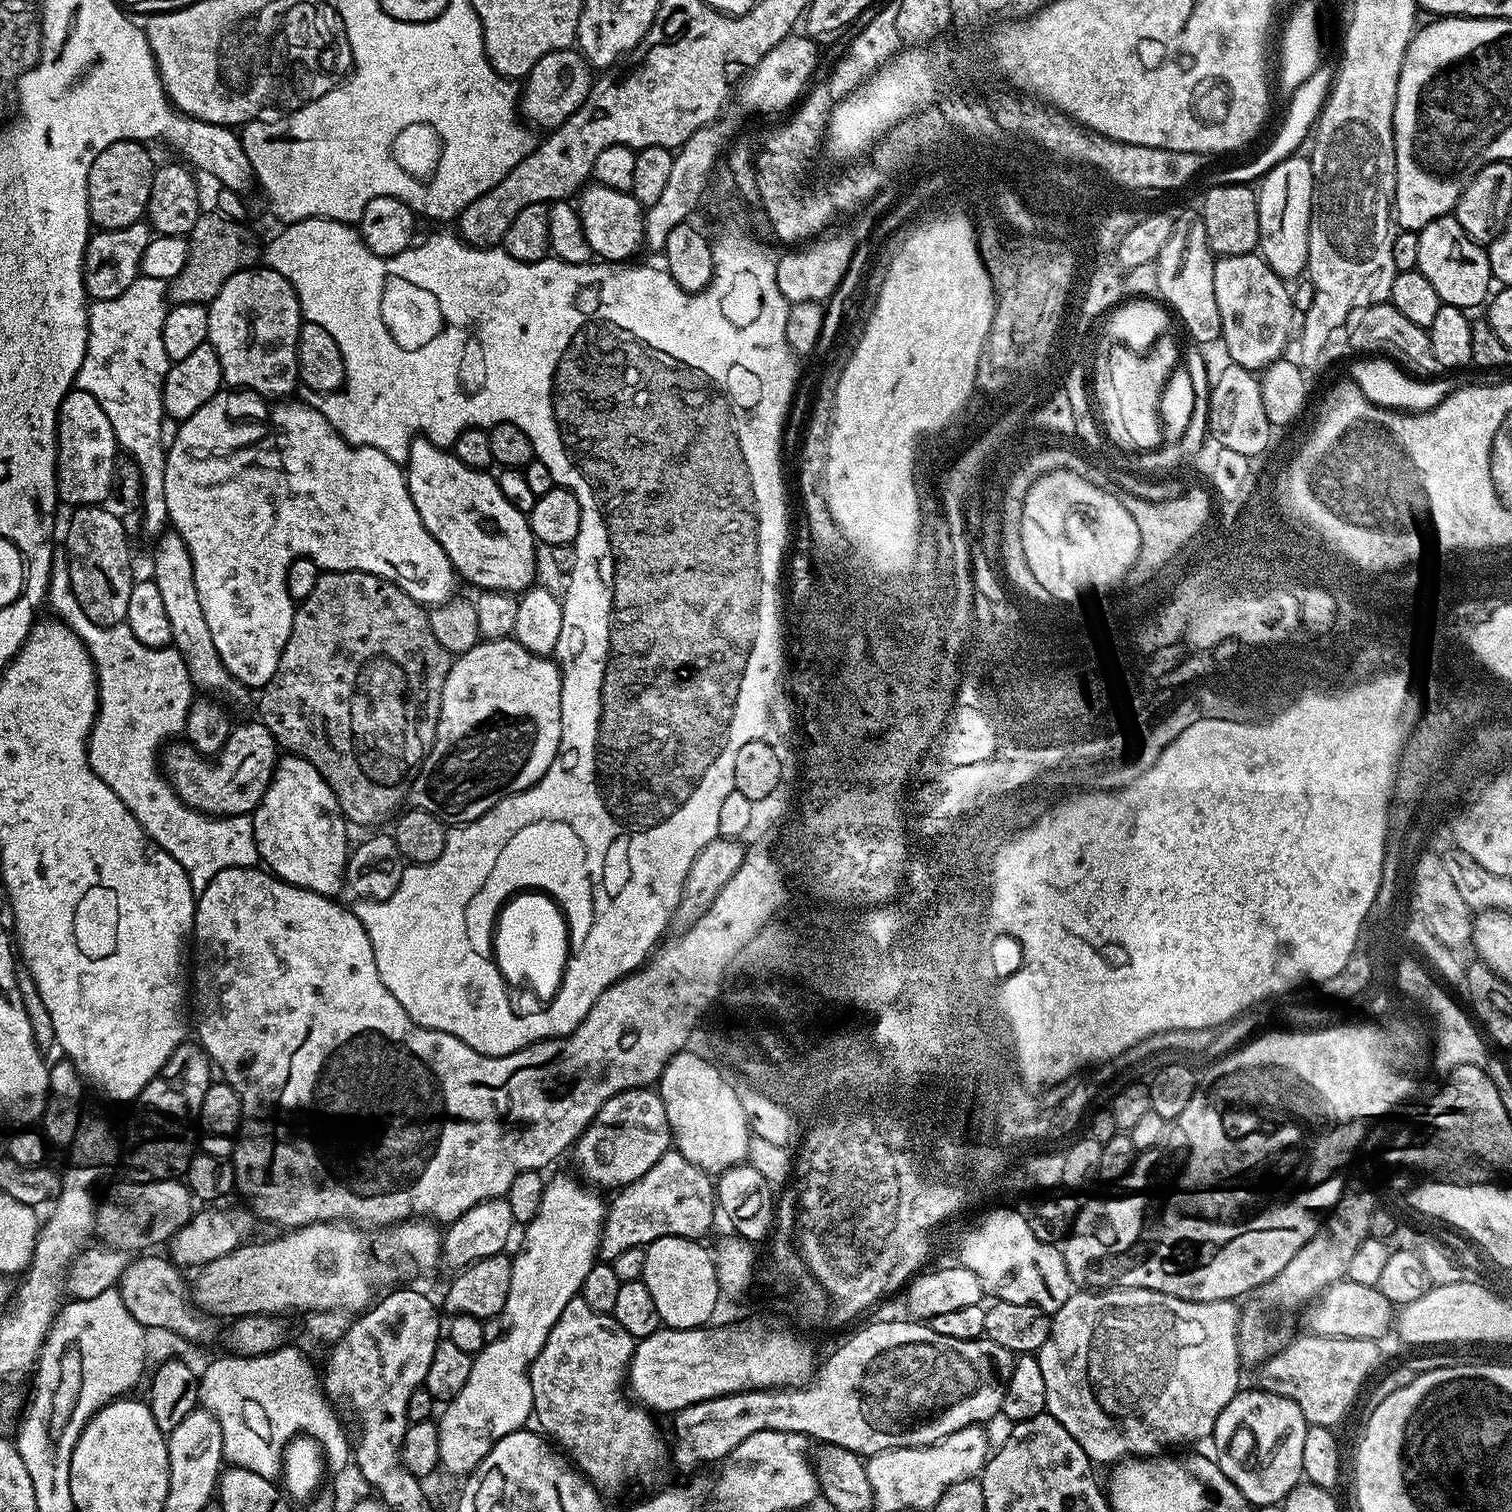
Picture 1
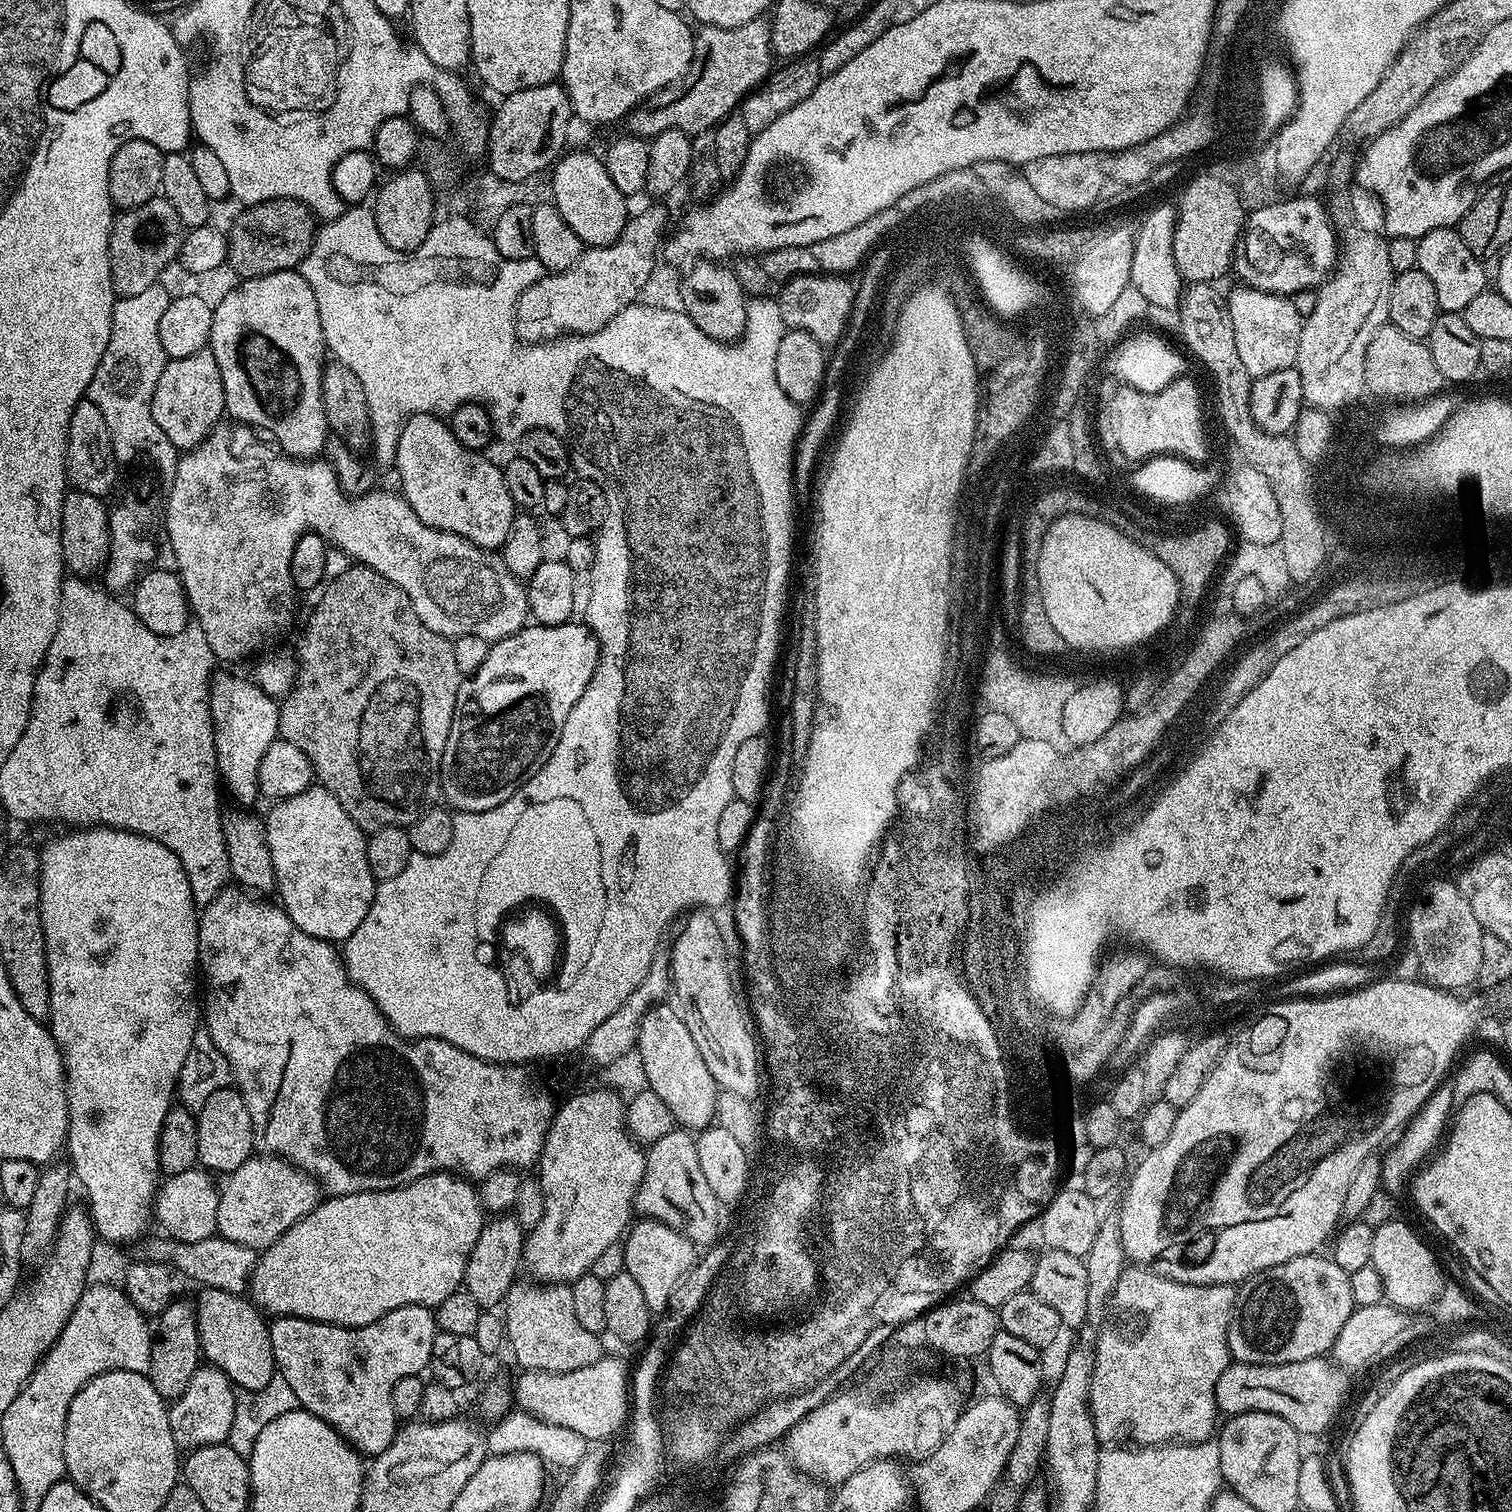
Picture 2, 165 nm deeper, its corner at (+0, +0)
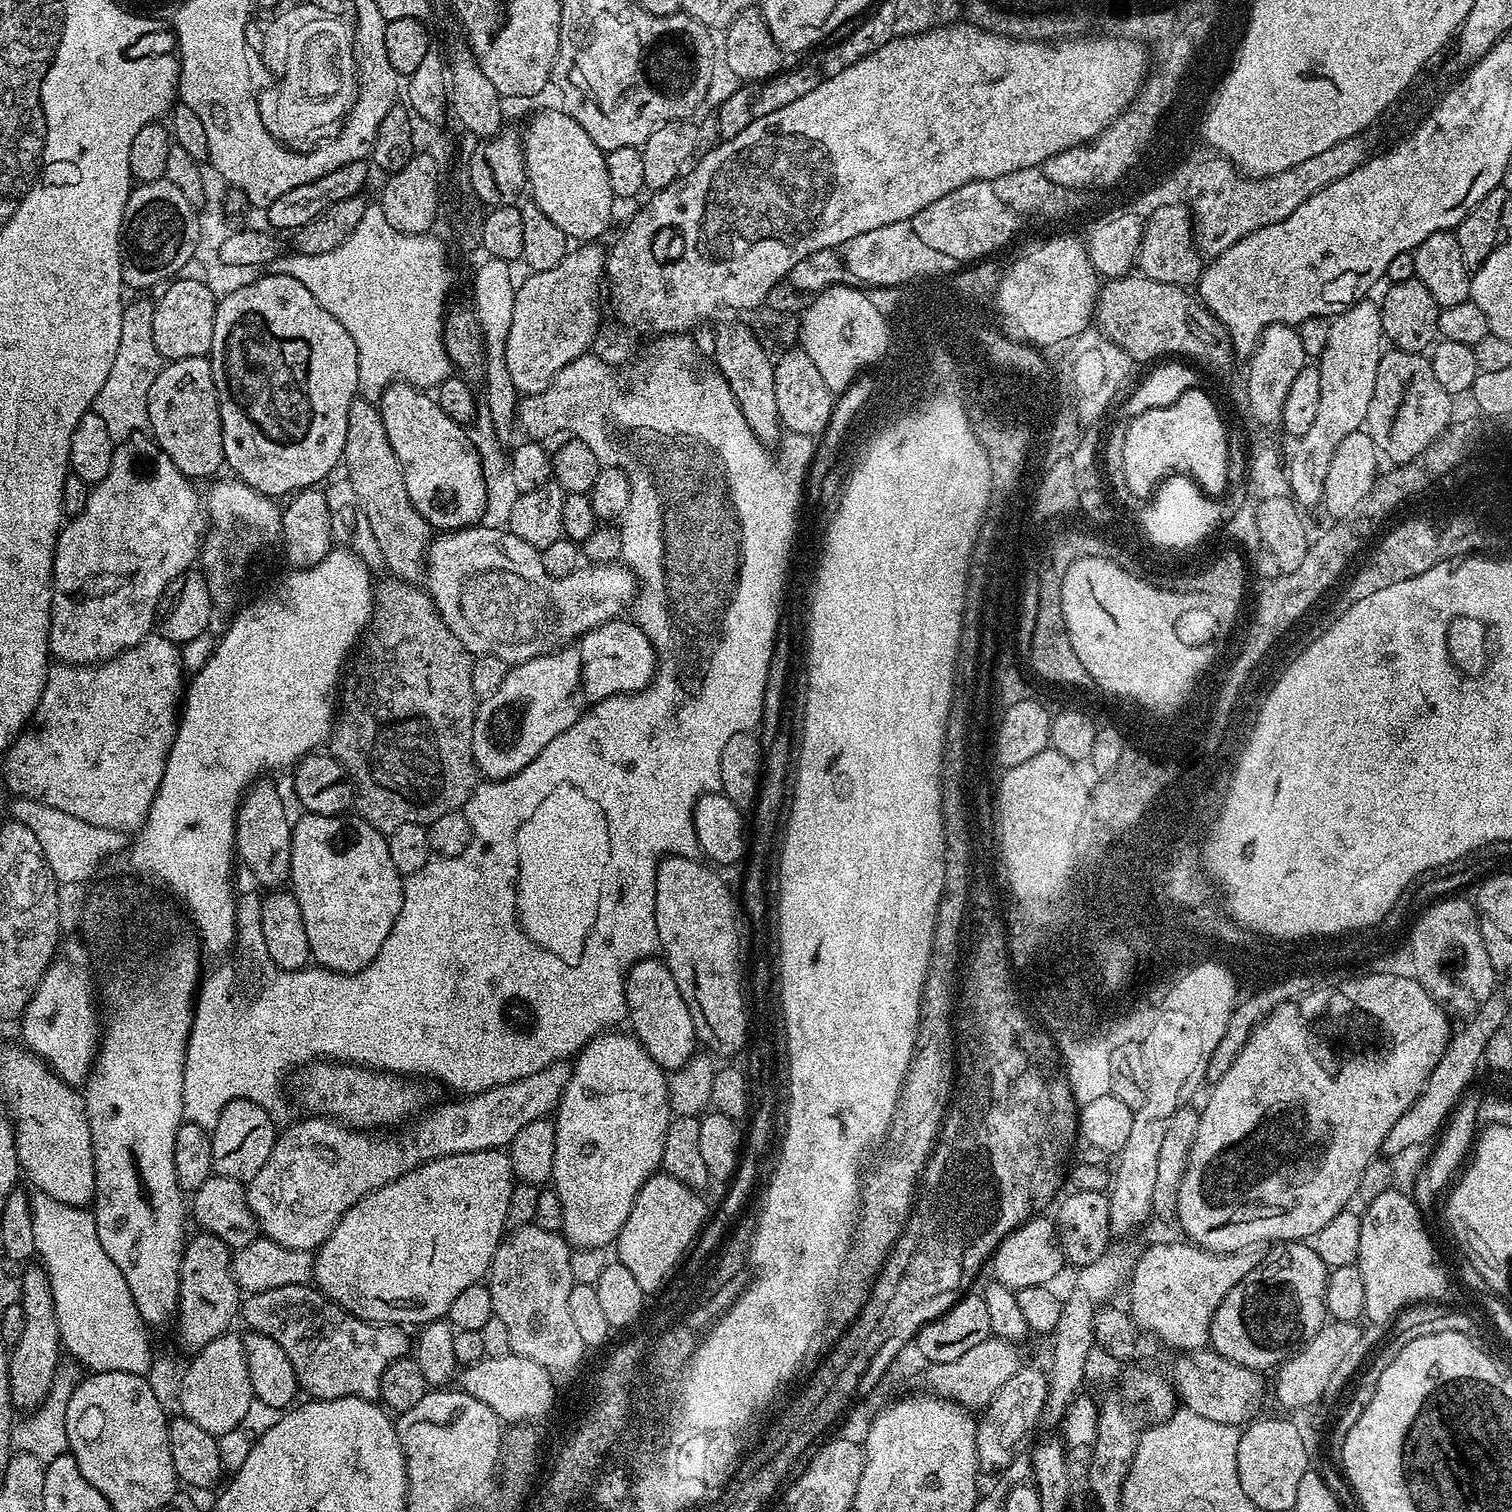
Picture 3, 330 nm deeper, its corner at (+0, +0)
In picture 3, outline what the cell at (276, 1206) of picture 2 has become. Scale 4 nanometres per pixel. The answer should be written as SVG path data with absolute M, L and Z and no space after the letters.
M557 1062L538 1074L530 1074L530 1078L494 1086L485 1092L468 1094L463 1098L452 1098L456 1100L438 1105L433 1112L425 1111L411 1126L389 1131L392 1132L389 1136L376 1136L380 1134L349 1128L347 1124L315 1114L309 1115L309 1120L300 1120L290 1125L285 1132L283 1129L277 1135L274 1150L270 1152L270 1158L266 1158L266 1166L262 1166L262 1170L258 1170L258 1174L254 1174L254 1178L246 1184L248 1205L260 1223L261 1233L267 1239L278 1242L282 1248L297 1248L303 1252L319 1249L336 1229L346 1210L350 1210L366 1194L377 1192L382 1186L394 1182L420 1164L450 1154L466 1154L491 1148L507 1149L518 1132L530 1122L551 1117L555 1113L564 1097L564 1088L572 1077L572 1069L571 1063Z

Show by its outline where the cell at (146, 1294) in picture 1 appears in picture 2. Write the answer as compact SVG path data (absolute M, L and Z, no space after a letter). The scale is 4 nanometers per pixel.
M204 1288L201 1293L194 1307L203 1359L222 1370L240 1392L262 1390L277 1375L265 1313L251 1299L235 1292Z

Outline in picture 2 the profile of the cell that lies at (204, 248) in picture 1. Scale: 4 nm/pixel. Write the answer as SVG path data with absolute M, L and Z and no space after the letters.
M278 198L245 207L227 233L227 267L232 267L240 278L299 269L300 263L310 254L317 229L317 217L301 200Z

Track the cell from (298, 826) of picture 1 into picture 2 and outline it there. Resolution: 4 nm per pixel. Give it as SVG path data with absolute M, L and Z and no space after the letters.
M319 786L302 790L302 794L294 794L294 798L277 800L269 808L272 809L269 810L268 816L266 815L264 820L264 833L266 834L266 846L270 846L270 862L274 862L274 874L276 875L274 892L275 895L280 895L280 900L278 899L279 907L283 908L287 916L294 922L294 926L298 926L298 930L302 930L314 938L322 938L329 942L348 940L350 934L354 934L354 930L358 930L362 918L366 918L366 910L370 910L370 906L374 902L374 894L378 883L375 874L370 870L370 862L366 858L368 836L364 829L359 828L354 823L350 818L350 814L346 814L346 810L342 810L342 802L338 802L338 798L334 798L334 794L330 794L330 790Z

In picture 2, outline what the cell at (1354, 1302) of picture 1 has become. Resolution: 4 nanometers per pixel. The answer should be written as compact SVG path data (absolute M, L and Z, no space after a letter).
M1324 1254L1290 1258L1290 1262L1270 1266L1239 1285L1228 1327L1229 1357L1241 1364L1285 1364L1324 1356L1331 1353L1334 1338L1338 1338L1342 1326L1346 1326L1346 1318L1350 1318L1355 1308L1350 1294L1350 1273L1342 1270L1342 1266Z

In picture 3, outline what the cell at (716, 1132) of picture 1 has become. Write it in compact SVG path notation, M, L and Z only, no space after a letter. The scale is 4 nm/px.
M660 958L639 960L624 979L624 993L628 1007L626 1020L632 1023L636 1039L660 1068L679 1070L697 1051L698 1041L690 1010L668 965Z

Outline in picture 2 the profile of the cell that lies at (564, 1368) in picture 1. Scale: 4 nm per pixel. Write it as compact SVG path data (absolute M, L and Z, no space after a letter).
M513 1284L502 1305L506 1344L509 1349L512 1347L512 1356L521 1364L519 1367L533 1372L569 1372L599 1360L601 1337L584 1329L578 1318L574 1318L571 1287L567 1284L532 1284Z

